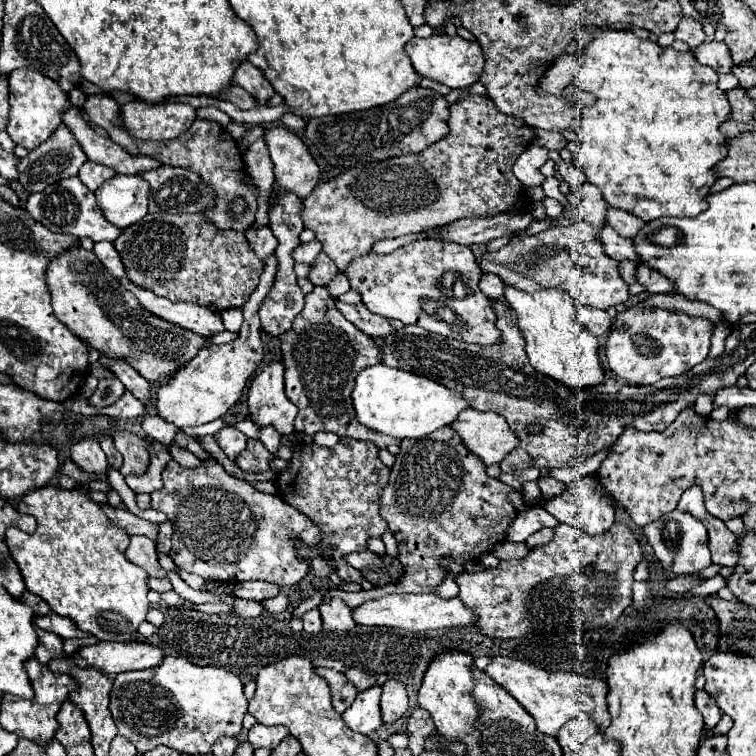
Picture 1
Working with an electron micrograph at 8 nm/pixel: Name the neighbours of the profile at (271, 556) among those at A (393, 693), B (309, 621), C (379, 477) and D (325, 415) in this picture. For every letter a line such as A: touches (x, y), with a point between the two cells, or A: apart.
A: apart
B: apart
C: touches (306, 516)
D: apart

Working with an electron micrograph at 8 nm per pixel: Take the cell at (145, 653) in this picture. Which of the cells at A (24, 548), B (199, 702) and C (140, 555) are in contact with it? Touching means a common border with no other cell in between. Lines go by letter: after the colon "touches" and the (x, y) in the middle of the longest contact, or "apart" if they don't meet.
A: touches (118, 641)
B: touches (140, 669)
C: apart

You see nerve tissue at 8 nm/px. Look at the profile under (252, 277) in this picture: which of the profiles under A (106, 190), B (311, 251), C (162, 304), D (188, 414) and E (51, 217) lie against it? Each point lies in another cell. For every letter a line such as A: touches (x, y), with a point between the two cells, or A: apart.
A: touches (135, 223)
B: apart
C: touches (170, 299)
D: touches (255, 287)
E: touches (118, 235)

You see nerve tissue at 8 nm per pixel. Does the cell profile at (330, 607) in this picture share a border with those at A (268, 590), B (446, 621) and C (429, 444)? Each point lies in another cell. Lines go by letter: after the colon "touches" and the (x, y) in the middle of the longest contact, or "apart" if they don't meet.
A: apart
B: touches (352, 617)
C: touches (341, 601)

